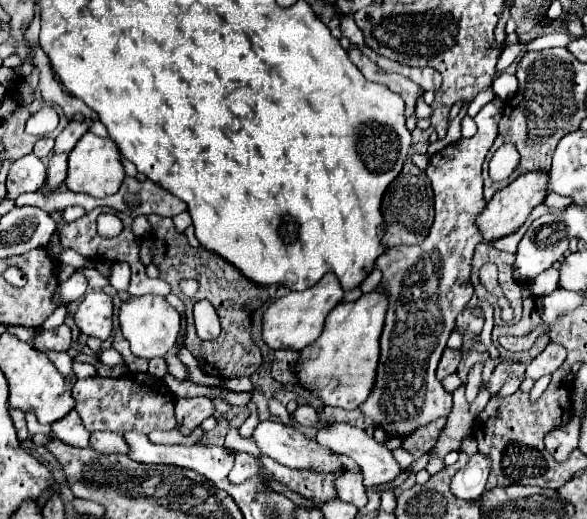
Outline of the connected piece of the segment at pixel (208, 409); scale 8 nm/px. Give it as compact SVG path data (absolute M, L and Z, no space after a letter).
M175 397L175 419L183 435L191 435L203 419L213 415L213 411L215 407L209 397L193 397L193 399Z

